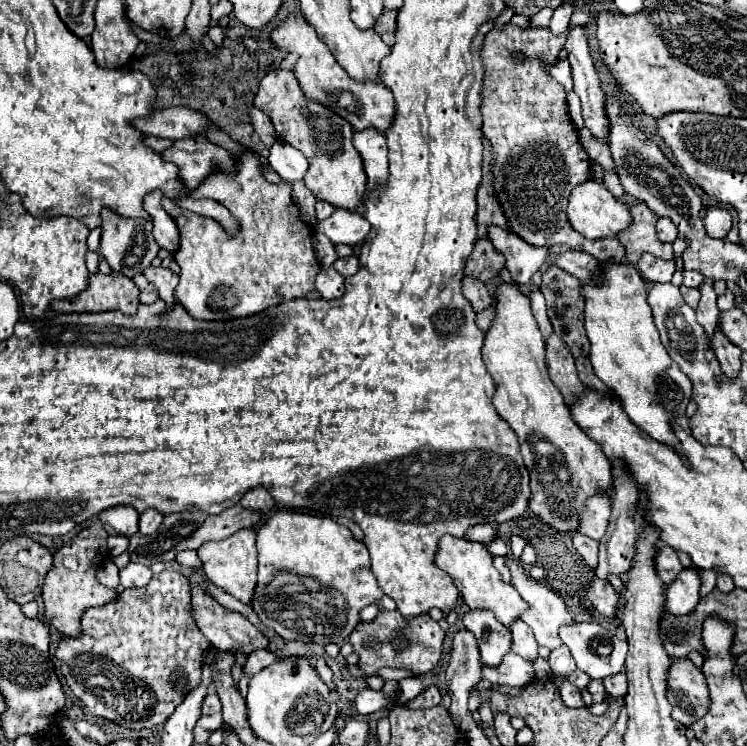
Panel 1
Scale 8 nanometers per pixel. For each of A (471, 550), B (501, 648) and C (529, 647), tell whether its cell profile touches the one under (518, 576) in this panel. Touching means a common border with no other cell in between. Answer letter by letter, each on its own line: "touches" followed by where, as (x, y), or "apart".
A: touches (521, 597)
B: apart
C: touches (530, 628)

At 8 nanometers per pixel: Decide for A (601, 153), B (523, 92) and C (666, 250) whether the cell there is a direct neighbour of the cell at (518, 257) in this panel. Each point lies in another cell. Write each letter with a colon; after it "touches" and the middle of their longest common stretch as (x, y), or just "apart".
A: apart
B: touches (526, 240)
C: apart

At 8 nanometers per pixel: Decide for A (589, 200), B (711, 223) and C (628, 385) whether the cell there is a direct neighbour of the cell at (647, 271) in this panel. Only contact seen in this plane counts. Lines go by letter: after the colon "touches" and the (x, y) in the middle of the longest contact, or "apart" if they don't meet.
A: apart
B: apart
C: touches (642, 275)

